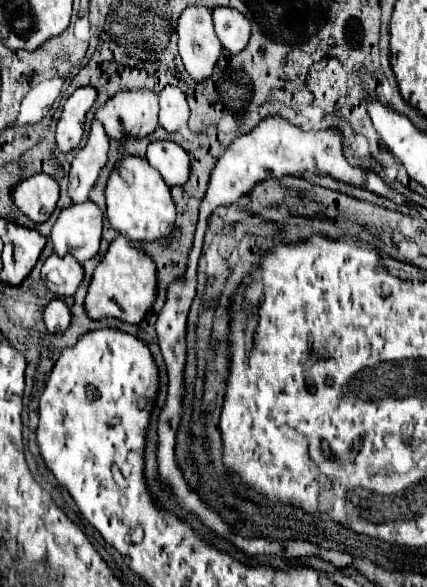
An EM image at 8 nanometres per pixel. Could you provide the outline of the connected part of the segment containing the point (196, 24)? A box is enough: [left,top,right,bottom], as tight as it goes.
[177,6,223,82]

